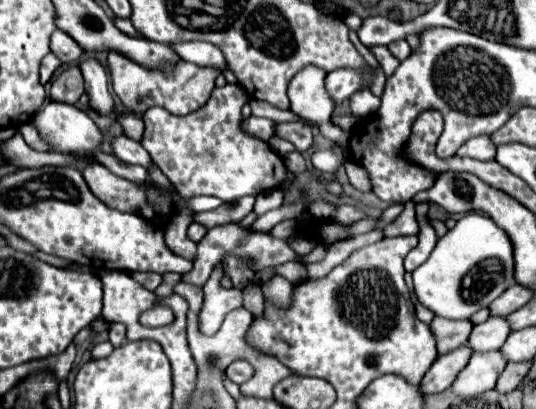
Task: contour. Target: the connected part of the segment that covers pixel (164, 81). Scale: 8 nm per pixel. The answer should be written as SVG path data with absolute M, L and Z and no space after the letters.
M116 52L108 54L108 68L110 68L110 76L112 76L114 94L122 100L122 104L132 114L144 114L148 108L160 106L160 108L168 110L170 114L186 116L206 104L206 100L210 98L210 92L214 90L212 82L220 74L220 70L216 70L216 68L200 68L190 62L176 64L174 68L150 72L150 70L142 68L140 64L134 64L132 60L126 60L126 56L116 54Z

